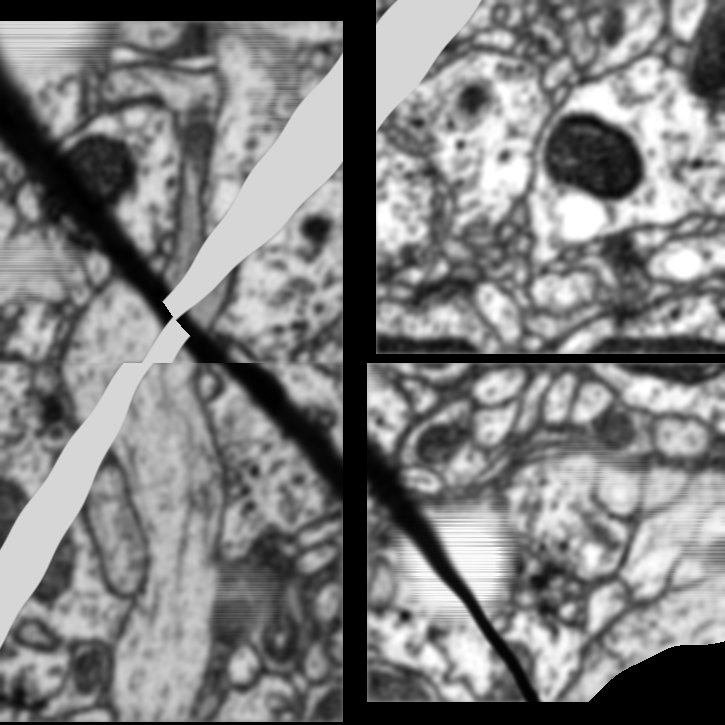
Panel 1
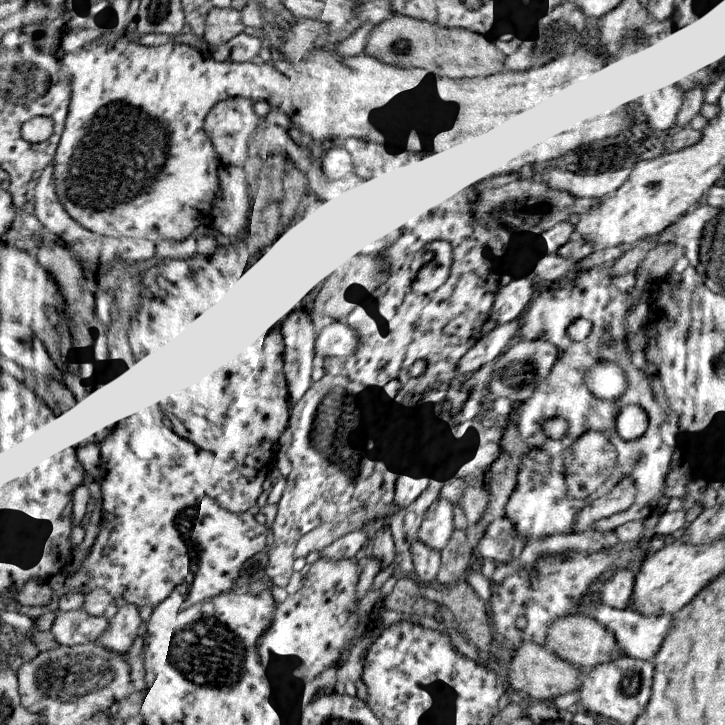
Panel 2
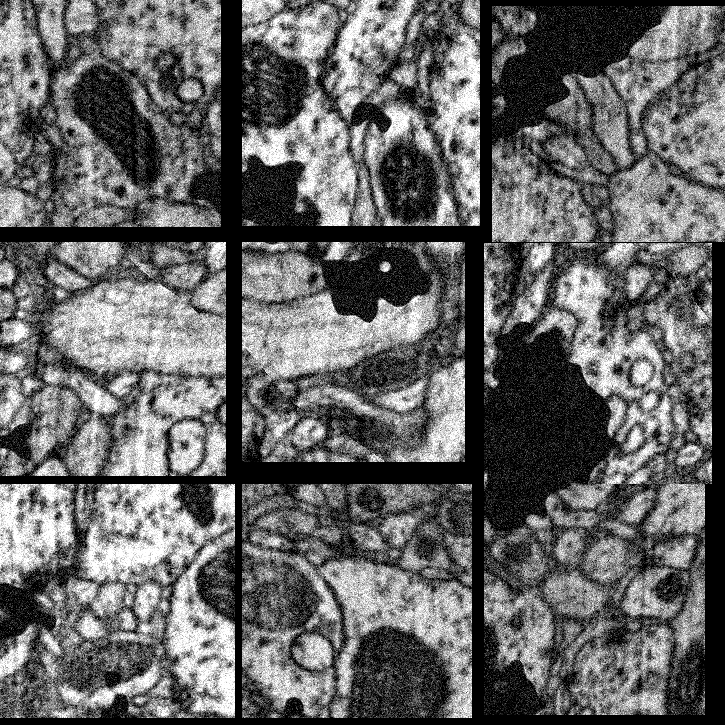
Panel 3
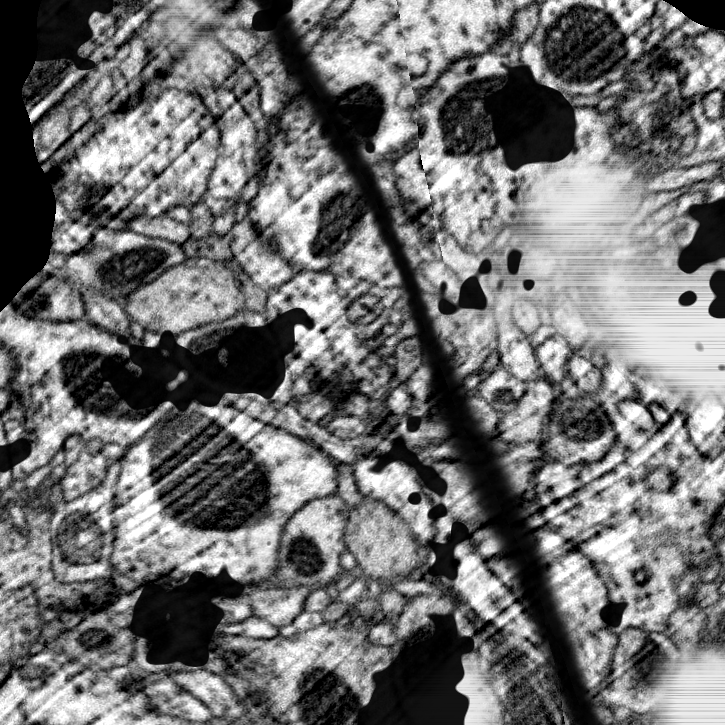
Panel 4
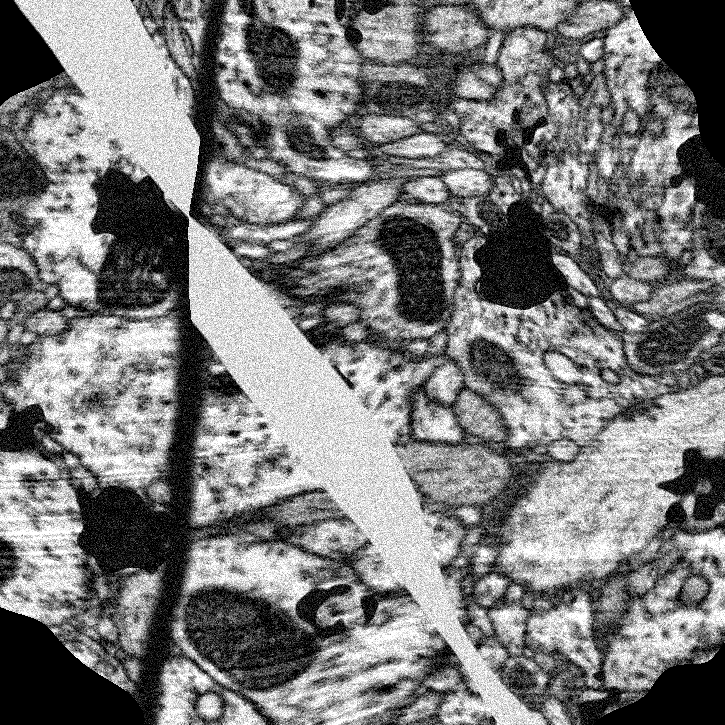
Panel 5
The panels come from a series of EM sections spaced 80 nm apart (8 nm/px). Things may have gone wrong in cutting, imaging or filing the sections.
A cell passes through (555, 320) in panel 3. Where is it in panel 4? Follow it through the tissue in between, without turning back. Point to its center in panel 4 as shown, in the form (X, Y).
(583, 427)

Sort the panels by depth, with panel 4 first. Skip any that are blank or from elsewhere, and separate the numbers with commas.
4, 2, 3, 5, 1

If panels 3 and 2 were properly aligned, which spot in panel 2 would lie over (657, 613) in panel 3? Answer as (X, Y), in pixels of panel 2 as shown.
(613, 712)

